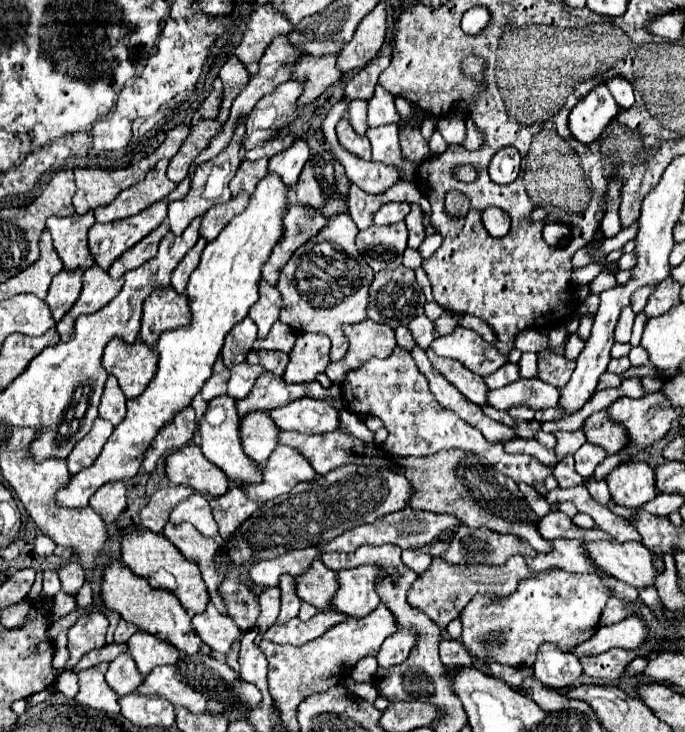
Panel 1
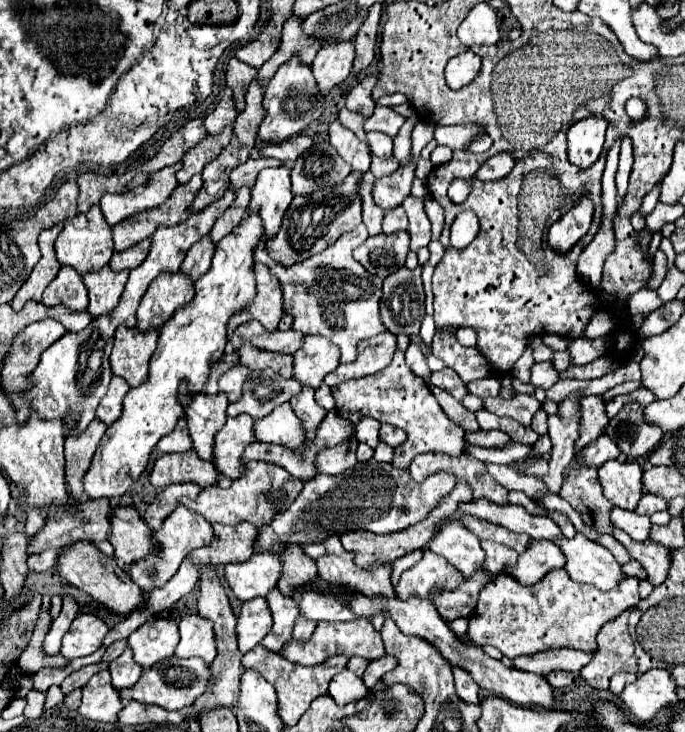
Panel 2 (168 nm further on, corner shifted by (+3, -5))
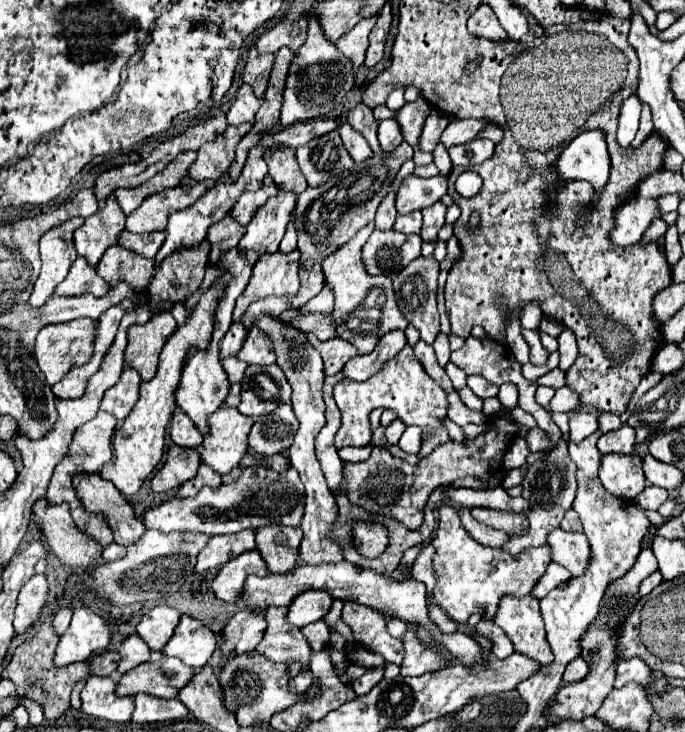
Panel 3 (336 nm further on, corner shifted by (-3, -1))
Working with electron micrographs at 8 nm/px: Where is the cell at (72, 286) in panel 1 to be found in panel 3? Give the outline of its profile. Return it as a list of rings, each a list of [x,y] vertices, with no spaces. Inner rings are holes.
[[[77,257],[69,269],[65,281],[55,287],[55,295],[83,295],[91,293],[95,297],[103,297],[109,291],[107,283],[97,275],[97,271],[81,257]]]

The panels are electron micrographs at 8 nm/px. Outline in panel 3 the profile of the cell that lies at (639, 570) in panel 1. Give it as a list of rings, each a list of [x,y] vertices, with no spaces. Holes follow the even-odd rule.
[[[563,529],[551,531],[547,543],[553,549],[553,561],[569,569],[573,577],[585,575],[591,563],[591,547],[583,533],[567,533]]]

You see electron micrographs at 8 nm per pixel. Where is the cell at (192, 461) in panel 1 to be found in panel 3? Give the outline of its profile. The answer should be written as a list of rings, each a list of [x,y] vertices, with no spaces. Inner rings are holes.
[[[171,445],[167,451],[167,459],[157,475],[151,479],[151,487],[155,493],[165,493],[177,489],[183,481],[193,479],[201,465],[201,455],[197,449],[185,449]]]

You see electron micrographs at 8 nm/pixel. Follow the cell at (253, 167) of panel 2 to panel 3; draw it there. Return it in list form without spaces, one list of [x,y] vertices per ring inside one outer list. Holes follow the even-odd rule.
[[[281,147],[281,149],[271,149],[271,153],[263,153],[267,167],[269,167],[269,175],[273,177],[273,181],[277,185],[283,185],[287,191],[295,191],[297,195],[307,187],[307,183],[303,183],[303,175],[297,167],[295,161],[295,151],[291,151],[289,147]]]

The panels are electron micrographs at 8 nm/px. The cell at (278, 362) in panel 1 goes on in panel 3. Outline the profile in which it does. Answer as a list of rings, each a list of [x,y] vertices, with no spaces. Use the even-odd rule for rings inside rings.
[[[259,327],[249,329],[243,349],[239,351],[237,357],[249,365],[253,365],[253,363],[255,365],[273,365],[275,363],[275,351],[271,347],[271,339],[267,339],[267,335]]]

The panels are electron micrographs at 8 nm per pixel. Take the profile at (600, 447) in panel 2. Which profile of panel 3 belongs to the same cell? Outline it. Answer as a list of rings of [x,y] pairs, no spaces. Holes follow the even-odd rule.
[[[623,425],[617,431],[609,431],[605,435],[599,437],[597,441],[597,449],[605,455],[605,453],[631,453],[635,445],[635,431],[631,431],[629,425]]]

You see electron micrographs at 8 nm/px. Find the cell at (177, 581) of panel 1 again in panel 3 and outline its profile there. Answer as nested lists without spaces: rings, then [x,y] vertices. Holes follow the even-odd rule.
[[[99,473],[75,477],[75,489],[85,509],[99,509],[109,519],[115,533],[115,543],[133,545],[145,533],[145,523],[135,515],[131,503],[119,493],[119,489],[101,479]]]

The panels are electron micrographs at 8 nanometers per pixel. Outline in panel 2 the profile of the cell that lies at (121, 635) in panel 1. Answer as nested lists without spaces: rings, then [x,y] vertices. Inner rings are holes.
[[[115,641],[115,643],[103,653],[103,659],[101,659],[101,661],[111,663],[113,659],[117,659],[117,657],[123,653],[123,649],[125,649],[125,641]]]

